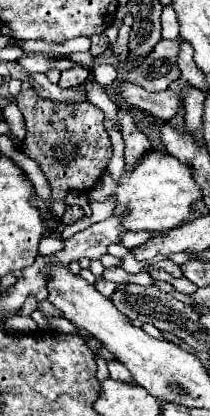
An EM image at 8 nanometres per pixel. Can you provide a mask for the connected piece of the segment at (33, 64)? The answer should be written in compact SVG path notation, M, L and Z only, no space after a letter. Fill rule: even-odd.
M31 54L31 56L23 56L21 60L17 60L27 72L49 72L53 68L57 70L65 70L73 68L75 62L67 60L67 58L47 58L41 54Z

